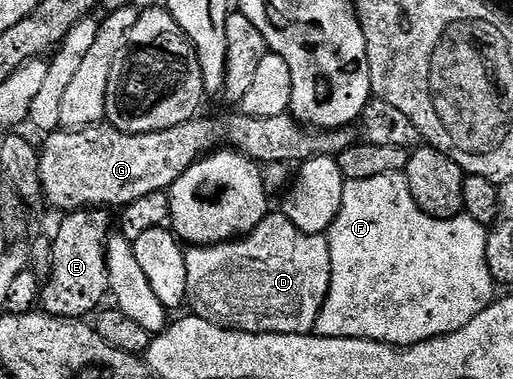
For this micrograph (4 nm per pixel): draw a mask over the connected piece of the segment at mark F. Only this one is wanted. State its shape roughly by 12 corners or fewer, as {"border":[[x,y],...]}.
{"border":[[345,182],[315,334],[403,349],[496,297],[484,225]]}

